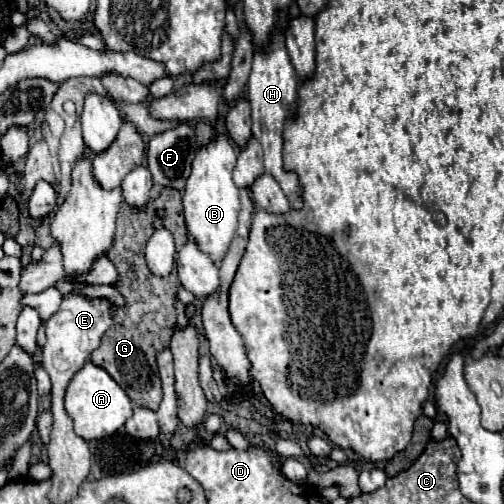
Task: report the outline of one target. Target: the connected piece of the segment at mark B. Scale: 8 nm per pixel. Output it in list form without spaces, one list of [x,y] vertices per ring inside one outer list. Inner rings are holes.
[[[216,134],[206,146],[198,148],[196,158],[192,162],[192,172],[182,192],[184,218],[186,218],[188,232],[198,242],[200,250],[210,254],[210,258],[216,264],[226,254],[238,226],[240,196],[238,196],[238,186],[232,180],[234,164],[236,164],[236,146],[226,134]]]

